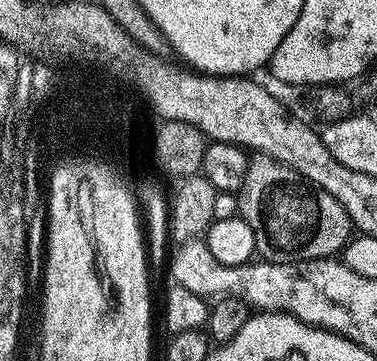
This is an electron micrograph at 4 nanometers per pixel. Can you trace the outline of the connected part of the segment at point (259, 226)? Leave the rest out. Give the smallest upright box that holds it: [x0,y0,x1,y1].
[239,153,355,263]

